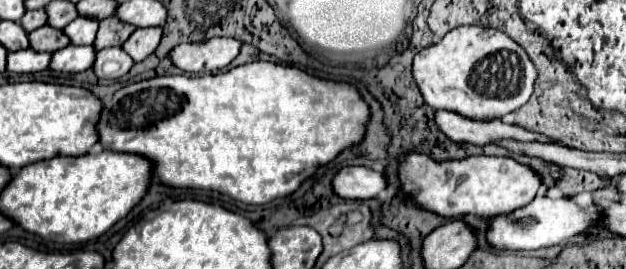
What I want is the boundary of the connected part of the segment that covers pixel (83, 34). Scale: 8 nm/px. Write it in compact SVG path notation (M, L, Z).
M79 16L71 24L67 24L67 28L63 28L63 32L71 38L71 44L81 46L81 44L93 44L95 42L97 28L99 28L99 20Z

